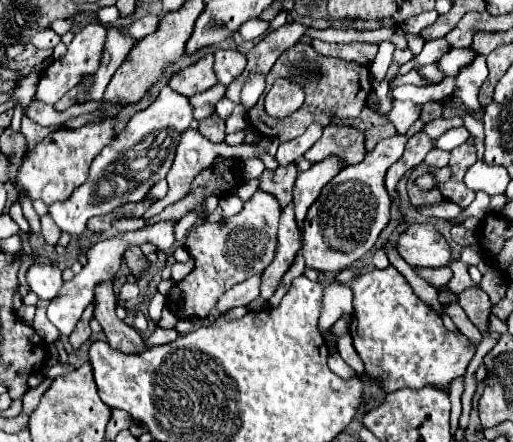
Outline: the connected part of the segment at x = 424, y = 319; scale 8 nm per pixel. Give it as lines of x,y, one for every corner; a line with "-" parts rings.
395,267
369,269
357,275
351,291
353,313
349,335
365,365
365,377
379,383
385,393
401,387
423,389
427,385
449,393
451,383
465,375
475,355
473,343
461,333
447,331
439,313
413,293
407,279

